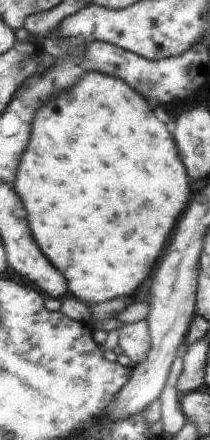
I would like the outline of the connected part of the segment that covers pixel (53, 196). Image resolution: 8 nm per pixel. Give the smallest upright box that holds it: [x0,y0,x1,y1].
[16,72,192,304]

